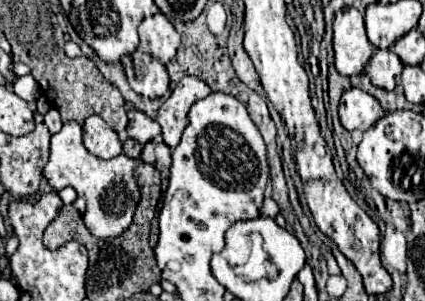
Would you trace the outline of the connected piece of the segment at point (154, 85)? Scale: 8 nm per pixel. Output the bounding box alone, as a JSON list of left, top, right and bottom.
[126,51,170,99]

